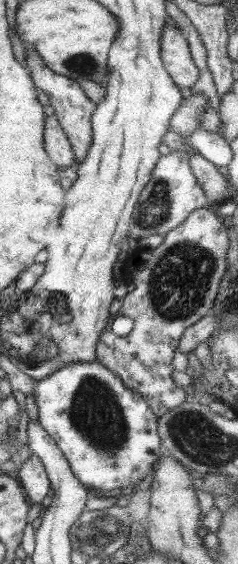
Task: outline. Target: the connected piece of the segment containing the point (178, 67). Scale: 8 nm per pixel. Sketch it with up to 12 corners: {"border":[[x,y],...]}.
{"border":[[170,18],[160,37],[161,59],[179,88],[198,80],[188,40]]}

